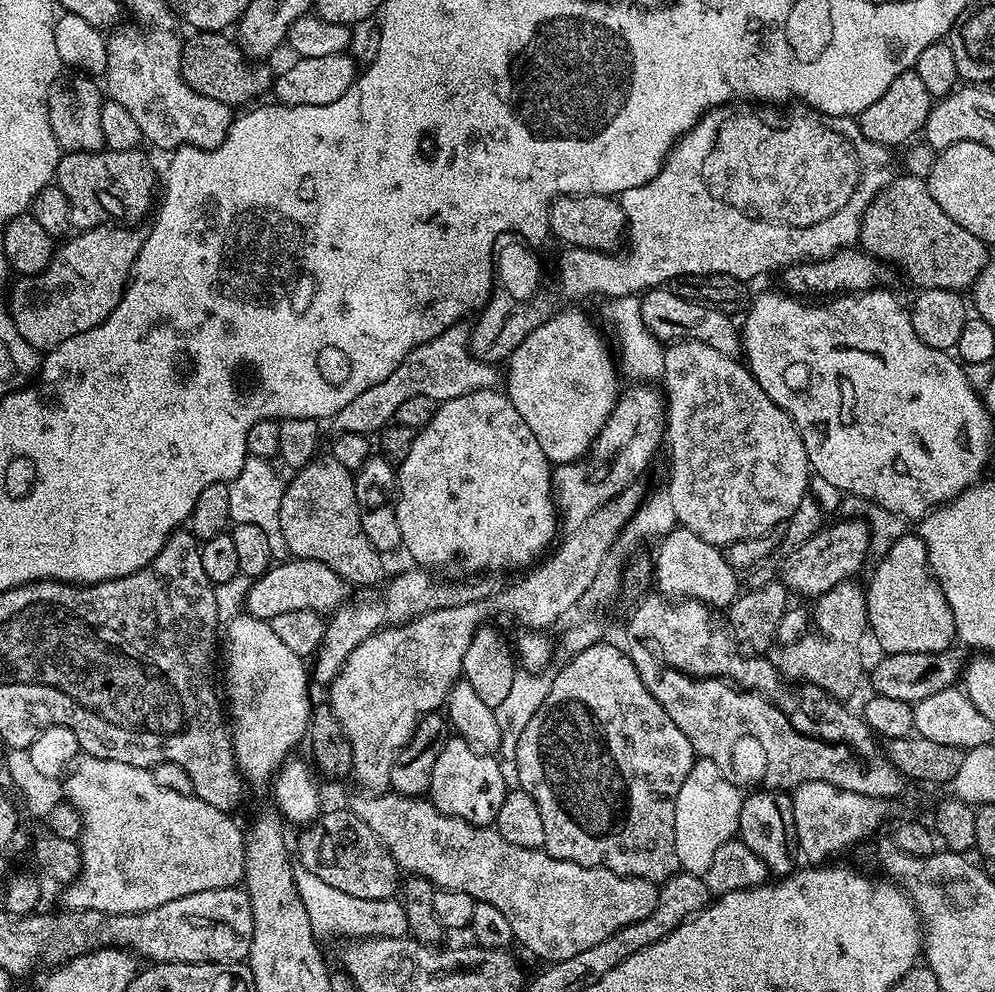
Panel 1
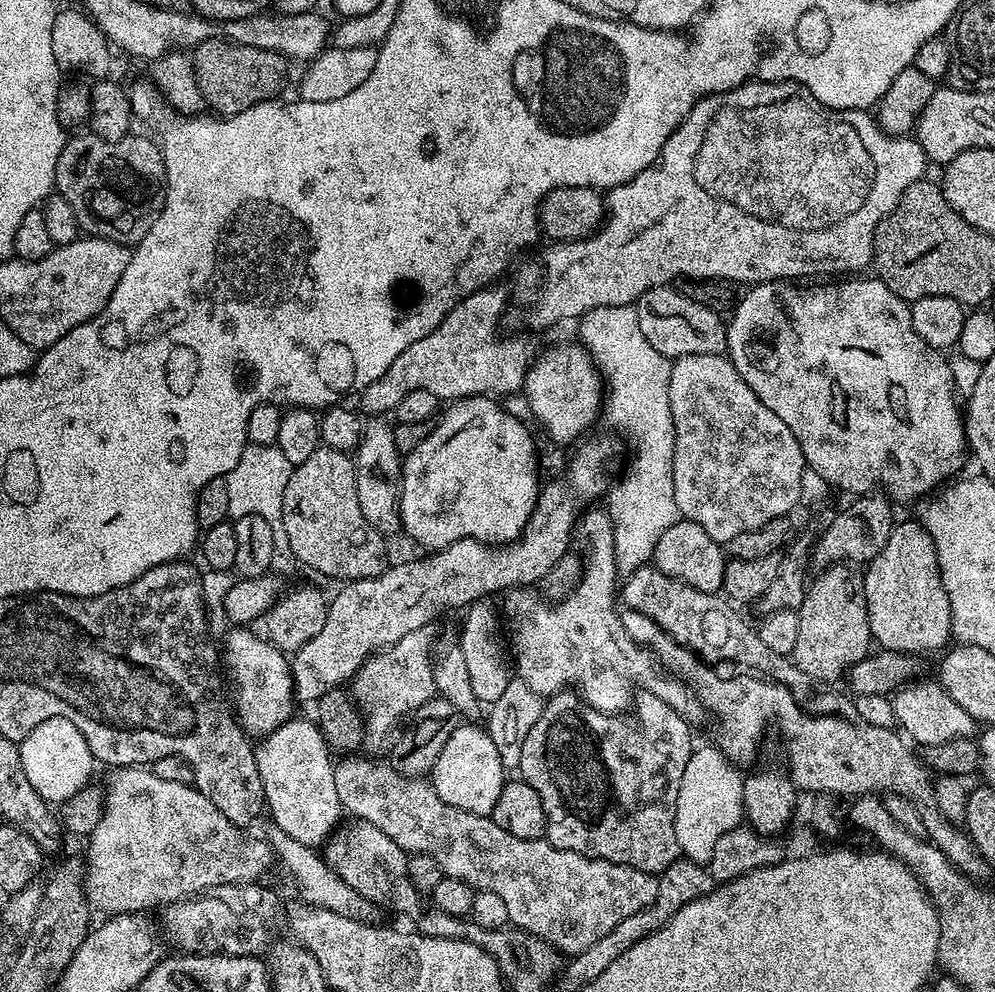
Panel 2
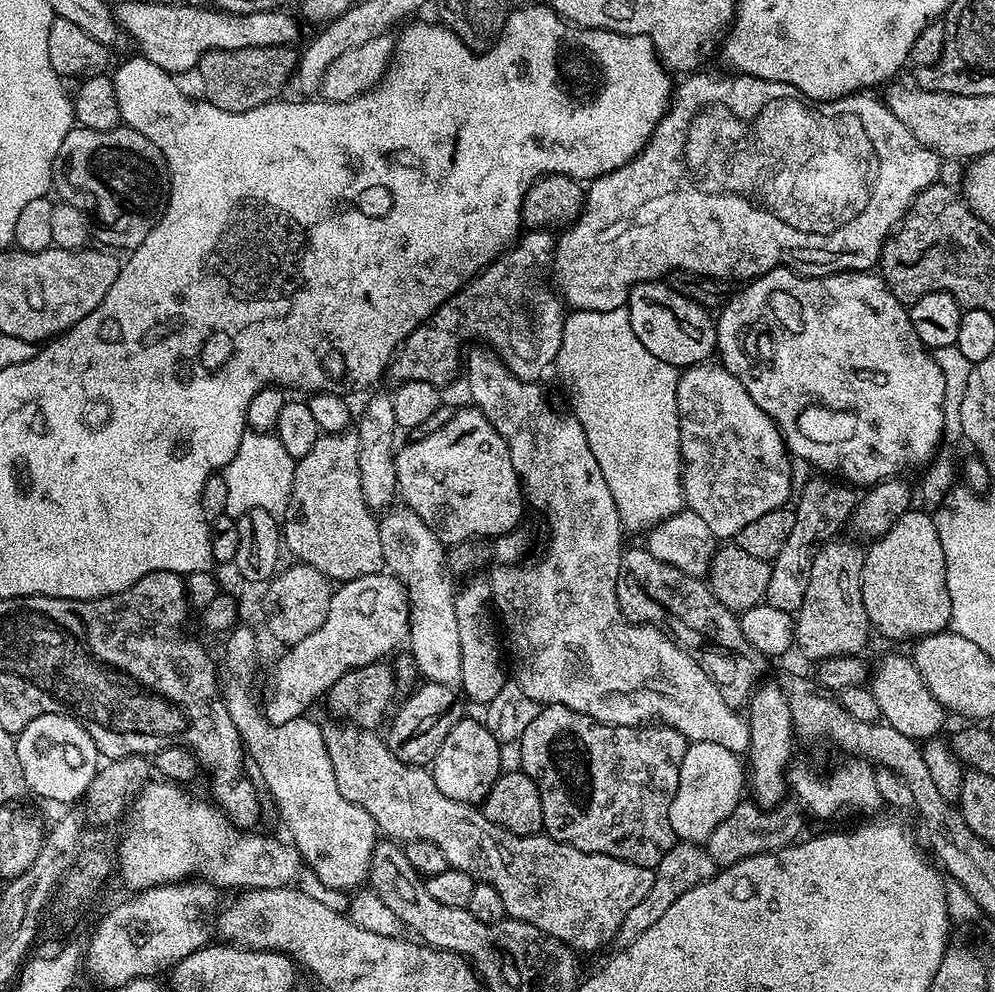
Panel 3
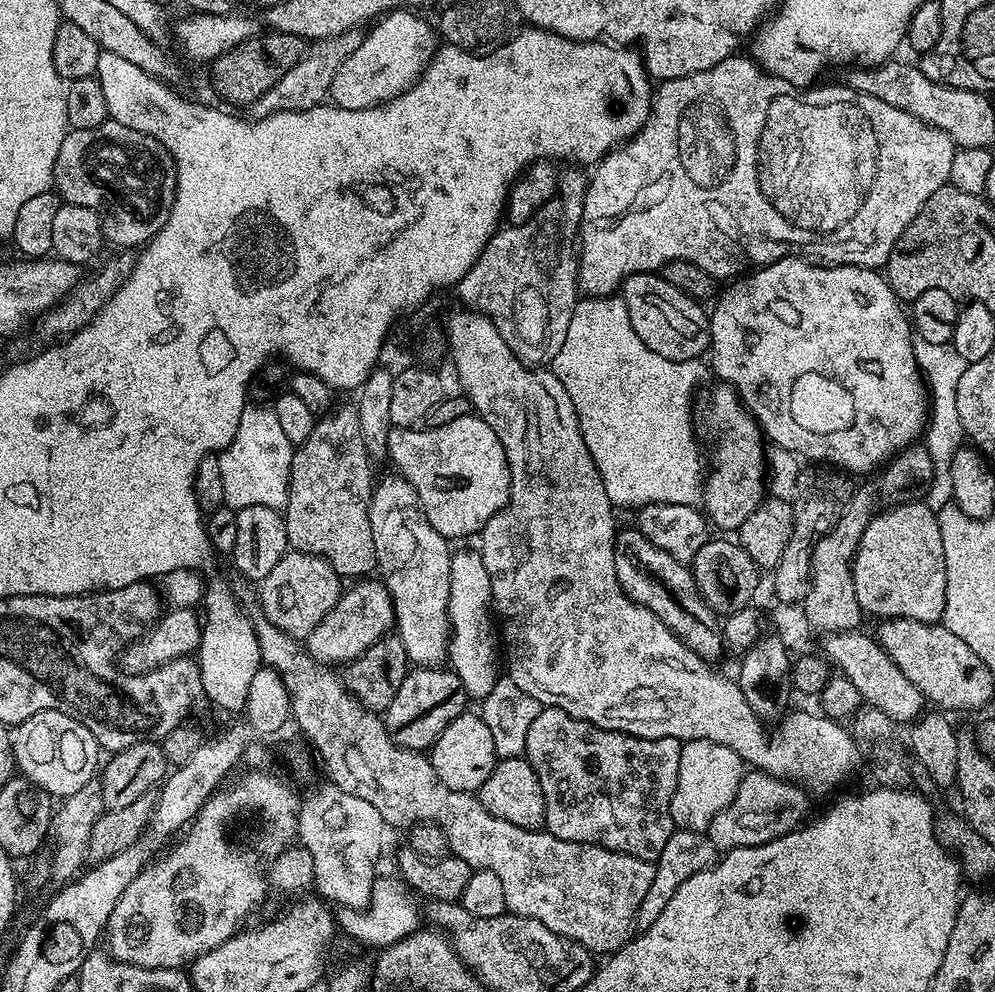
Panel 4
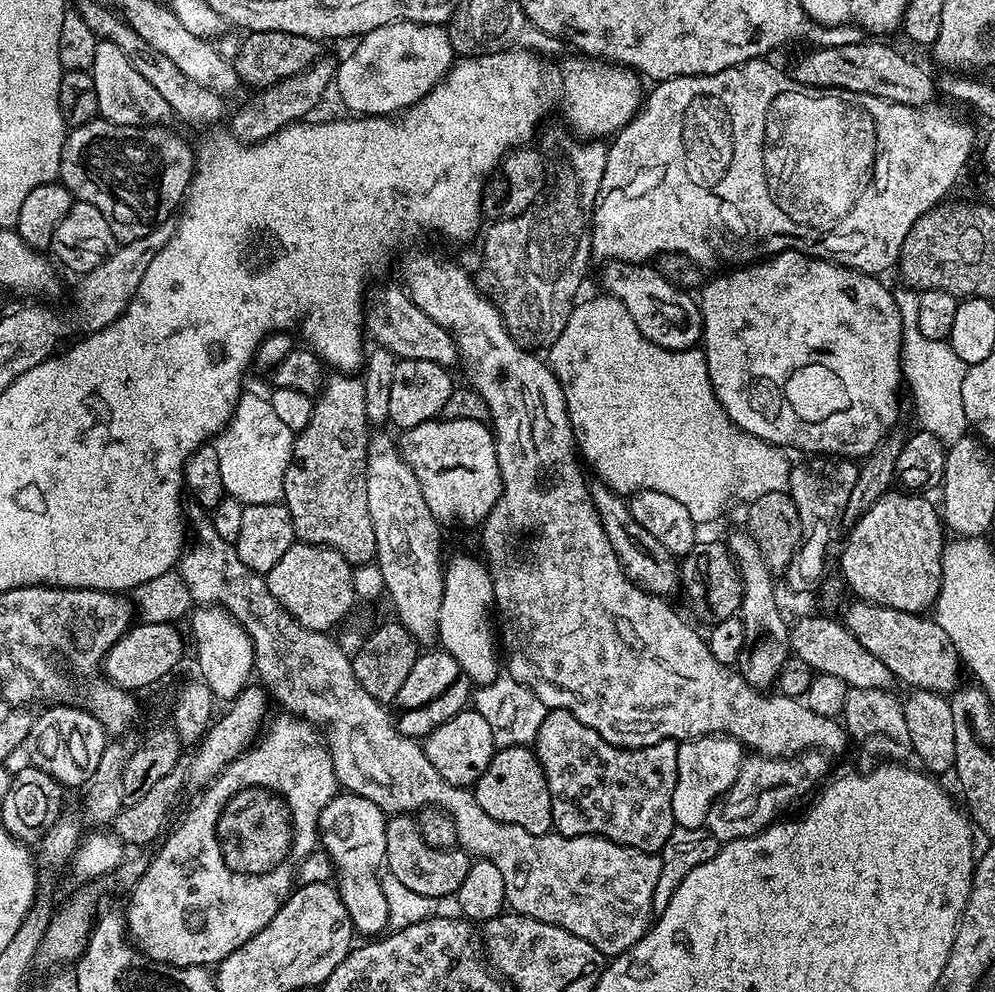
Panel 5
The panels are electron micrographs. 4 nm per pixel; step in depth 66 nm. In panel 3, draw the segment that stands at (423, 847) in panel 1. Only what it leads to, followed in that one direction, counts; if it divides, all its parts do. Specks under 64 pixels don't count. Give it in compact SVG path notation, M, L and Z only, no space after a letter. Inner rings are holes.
M331 722L332 724L324 724L324 742L326 750L330 754L330 766L334 766L334 782L338 782L338 790L342 790L342 798L346 798L350 802L354 802L354 806L362 806L362 810L366 810L366 814L370 814L370 818L374 818L377 829L385 837L391 838L396 842L407 842L409 840L429 840L434 842L434 846L438 846L438 850L442 850L442 854L446 858L449 868L457 868L466 874L470 874L472 879L482 883L494 886L494 890L498 890L499 896L502 897L502 906L505 913L513 920L521 920L530 926L538 926L538 930L542 930L547 936L558 938L562 943L568 945L569 948L577 953L592 952L595 948L600 948L604 943L615 941L616 934L622 926L622 918L626 918L626 914L630 914L630 910L634 910L634 906L638 906L638 902L642 902L642 898L646 898L646 894L650 894L650 890L654 886L655 871L651 868L643 868L634 862L626 862L622 858L614 858L606 854L594 854L593 852L583 852L574 846L566 846L562 842L553 840L547 834L537 834L534 836L519 836L518 834L510 834L510 830L506 830L502 826L498 826L494 822L490 822L479 807L467 804L466 802L454 802L454 798L446 798L446 794L442 794L442 790L438 790L438 782L434 782L431 771L427 767L419 764L407 764L402 762L388 749L385 737L377 734L373 729L365 728L356 722Z

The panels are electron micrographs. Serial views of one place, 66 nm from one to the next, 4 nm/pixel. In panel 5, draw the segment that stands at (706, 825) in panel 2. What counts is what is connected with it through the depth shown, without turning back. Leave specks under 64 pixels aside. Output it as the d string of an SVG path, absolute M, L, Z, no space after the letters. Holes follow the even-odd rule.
M698 736L679 745L678 782L672 799L672 813L679 827L702 828L707 825L710 806L734 786L745 755L744 745L731 736Z

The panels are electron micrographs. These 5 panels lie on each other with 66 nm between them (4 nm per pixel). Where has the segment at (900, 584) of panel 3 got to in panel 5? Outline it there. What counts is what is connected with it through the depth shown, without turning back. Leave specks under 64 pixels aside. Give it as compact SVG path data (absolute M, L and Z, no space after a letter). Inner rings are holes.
M893 490L878 498L878 502L874 502L874 506L870 506L870 510L863 512L859 520L849 527L852 529L848 532L848 541L840 552L839 575L847 587L848 584L852 587L853 597L867 600L870 604L917 614L927 613L935 605L940 583L944 581L946 528L937 505L932 505L928 500L931 499L924 494Z

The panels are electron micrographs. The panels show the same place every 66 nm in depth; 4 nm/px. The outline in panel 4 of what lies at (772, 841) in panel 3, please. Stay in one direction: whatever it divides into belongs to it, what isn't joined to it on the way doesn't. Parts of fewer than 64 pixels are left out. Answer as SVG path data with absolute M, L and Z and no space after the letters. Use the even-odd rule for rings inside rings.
M759 770L745 771L738 794L734 794L734 802L714 814L706 835L721 853L746 846L762 846L797 831L809 819L808 800L809 793L791 780L780 780Z

